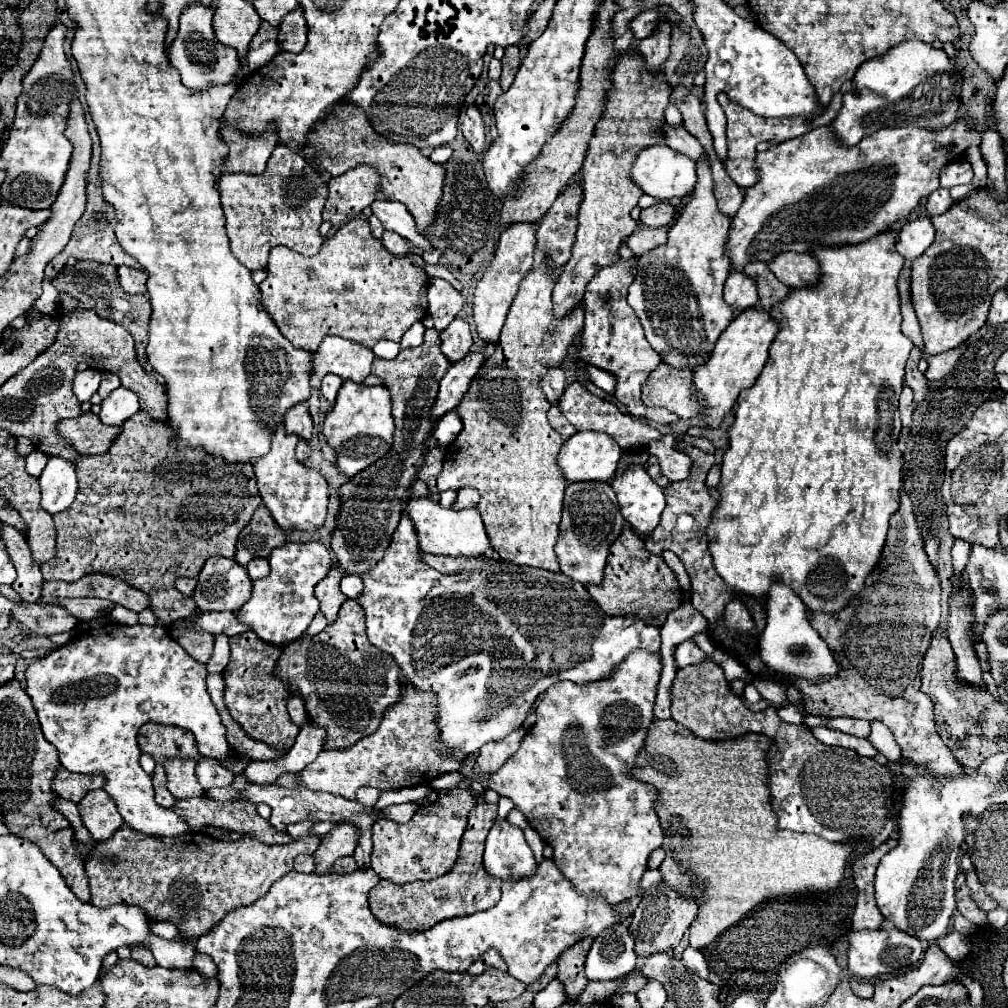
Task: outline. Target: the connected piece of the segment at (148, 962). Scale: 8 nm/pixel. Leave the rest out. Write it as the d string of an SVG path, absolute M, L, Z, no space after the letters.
M133 945L133 947L131 947L131 957L133 957L135 961L143 963L145 967L155 967L155 965L157 965L155 959L153 959L153 955L151 955L151 951L149 951L145 945Z

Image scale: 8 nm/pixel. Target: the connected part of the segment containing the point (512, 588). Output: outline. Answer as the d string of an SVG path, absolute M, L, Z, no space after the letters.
M407 515L401 517L399 527L393 533L393 539L387 547L387 553L383 555L383 559L371 567L367 573L361 575L365 589L363 593L355 599L365 613L365 625L367 625L367 637L371 641L371 645L375 645L377 649L381 649L383 653L391 655L395 659L395 663L401 669L401 681L413 685L415 689L419 687L421 691L431 691L437 697L437 713L435 713L435 721L437 721L437 729L439 729L439 745L437 751L441 755L447 755L455 761L465 761L467 757L471 757L473 753L477 753L481 749L481 745L489 743L489 741L499 741L503 737L507 737L511 731L519 729L525 721L525 717L529 715L529 709L533 707L535 699L545 693L549 689L549 685L557 683L557 681L573 681L577 685L583 683L591 683L597 679L603 679L611 673L611 669L621 663L631 651L635 649L645 649L645 651L659 651L659 627L647 625L645 621L641 621L635 615L621 615L621 617L611 617L605 615L601 611L601 607L591 599L589 591L585 585L579 585L577 581L571 581L569 577L563 577L563 573L551 573L545 569L535 569L535 567L519 567L513 563L495 563L495 579L489 579L489 571L461 571L461 573L439 573L435 569L431 569L429 565L425 565L419 559L419 547L417 547L417 537L415 537L415 527L411 523L411 519Z

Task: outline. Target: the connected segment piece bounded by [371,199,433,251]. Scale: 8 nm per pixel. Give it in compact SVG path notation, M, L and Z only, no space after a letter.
M383 199L383 201L375 201L371 205L371 209L377 215L377 219L385 225L385 229L399 233L401 237L405 237L417 249L423 249L423 251L433 249L431 243L417 231L413 217L411 217L411 213L407 213L403 203Z

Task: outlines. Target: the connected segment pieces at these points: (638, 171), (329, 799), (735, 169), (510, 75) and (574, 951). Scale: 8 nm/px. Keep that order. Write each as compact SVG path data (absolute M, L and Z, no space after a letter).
M649 145L639 151L639 155L631 167L629 179L635 181L635 185L645 195L651 195L651 197L663 201L663 199L671 199L671 197L687 197L697 183L697 169L695 169L695 161L683 157L683 153L675 153L667 145Z
M249 785L249 789L245 793L237 793L231 787L225 789L211 789L207 791L207 797L215 799L215 801L231 801L231 799L247 799L247 801L261 801L271 805L273 813L267 819L277 831L285 831L287 825L291 823L299 823L299 821L349 821L353 823L359 831L361 831L361 839L359 839L359 851L353 853L355 861L359 867L369 867L369 859L371 859L371 827L373 823L383 817L383 811L375 809L375 807L365 807L359 801L349 801L345 797L339 795L331 795L331 793L321 793L321 791L311 791L311 789L285 789L279 785Z
M725 93L717 95L719 105L723 107L727 115L727 139L729 139L729 157L725 163L725 169L729 177L739 185L739 187L751 187L759 181L759 175L755 173L755 155L757 155L757 145L761 141L785 141L785 139L795 139L805 133L809 133L813 127L807 125L807 117L781 117L779 121L767 121L765 117L755 117L755 113L747 113L747 109L739 109L739 105L731 105L727 101Z
M511 45L505 49L505 57L501 59L501 65L503 65L503 73L499 77L499 83L503 87L503 91L507 91L515 79L515 73L521 65L521 55L519 55L519 47L517 45Z
M587 937L587 939L581 939L579 943L575 943L573 947L569 947L567 951L561 953L557 965L557 979L561 981L561 985L565 987L565 993L567 993L567 999L573 999L577 997L579 993L583 993L583 989L587 987L587 977L583 973L583 961L591 949L591 943L593 939Z

